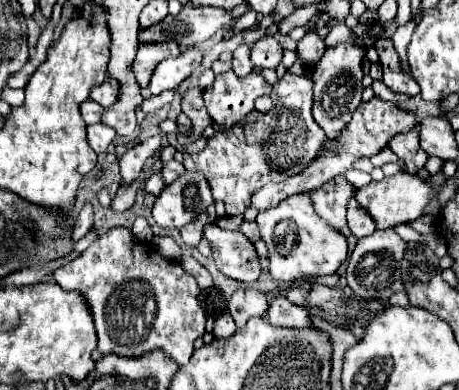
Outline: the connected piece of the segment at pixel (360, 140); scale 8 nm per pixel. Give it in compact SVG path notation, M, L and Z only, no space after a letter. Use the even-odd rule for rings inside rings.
M374 97L370 101L362 101L354 115L352 115L352 121L348 123L346 131L342 131L342 135L338 135L338 139L332 139L326 143L326 147L322 147L322 155L318 155L316 159L310 161L310 165L300 171L298 175L294 177L288 177L286 181L282 183L268 183L264 185L260 191L256 191L252 195L252 205L258 209L258 211L264 211L264 209L270 209L274 205L278 205L282 199L290 197L290 195L298 195L298 193L310 193L318 187L322 187L322 183L328 183L330 179L338 177L338 175L344 175L348 169L352 169L352 165L362 159L362 157L372 157L376 155L378 151L382 151L382 147L388 145L388 141L398 135L398 133L404 133L404 131L412 131L418 123L416 123L416 113L414 111L408 111L408 109L402 109L398 105L390 105L390 101L384 101L380 97ZM334 145L338 145L340 149L334 151Z

